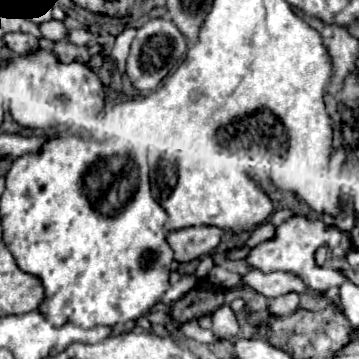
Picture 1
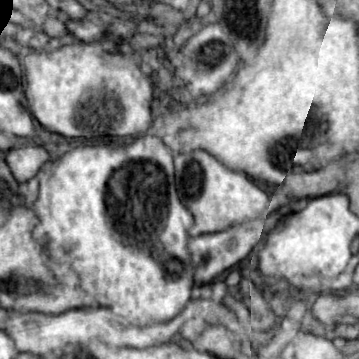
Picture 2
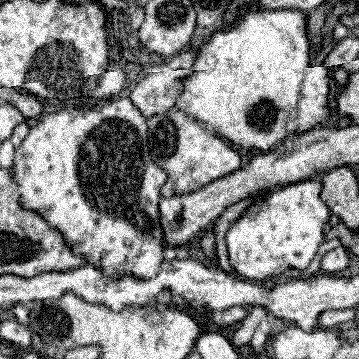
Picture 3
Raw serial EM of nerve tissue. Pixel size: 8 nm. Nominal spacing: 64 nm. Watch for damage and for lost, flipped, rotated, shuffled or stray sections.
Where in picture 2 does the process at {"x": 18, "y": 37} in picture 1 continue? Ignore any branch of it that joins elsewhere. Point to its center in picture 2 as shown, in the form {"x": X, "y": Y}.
{"x": 33, "y": 38}

